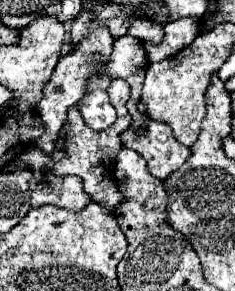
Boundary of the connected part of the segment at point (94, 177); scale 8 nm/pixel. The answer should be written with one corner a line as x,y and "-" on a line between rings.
111,83
109,97
111,97
111,105
117,109
117,121
109,129
103,129
103,131
89,129
79,113
79,103
71,105
71,109
67,113
67,121
59,133
57,143
55,143
55,151
61,151
63,155
53,155
53,173
59,177
79,175
83,179
83,189
85,189
85,193
89,193
91,201
103,205
105,211
113,213
117,209
117,205
123,203
123,199
125,199
119,193
119,185
113,179
113,175
115,175
115,157
121,149
119,135
131,123
131,117
125,107
125,103
129,101
129,85
127,83

